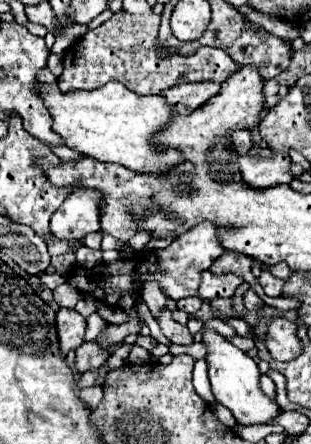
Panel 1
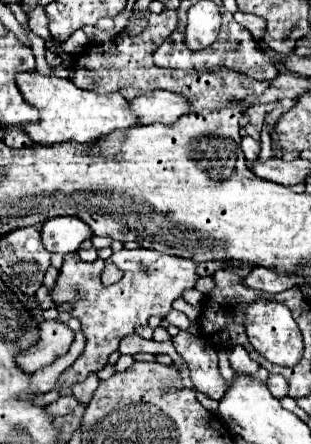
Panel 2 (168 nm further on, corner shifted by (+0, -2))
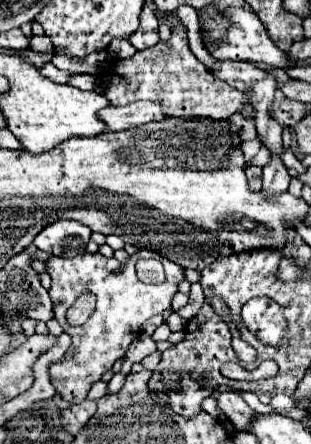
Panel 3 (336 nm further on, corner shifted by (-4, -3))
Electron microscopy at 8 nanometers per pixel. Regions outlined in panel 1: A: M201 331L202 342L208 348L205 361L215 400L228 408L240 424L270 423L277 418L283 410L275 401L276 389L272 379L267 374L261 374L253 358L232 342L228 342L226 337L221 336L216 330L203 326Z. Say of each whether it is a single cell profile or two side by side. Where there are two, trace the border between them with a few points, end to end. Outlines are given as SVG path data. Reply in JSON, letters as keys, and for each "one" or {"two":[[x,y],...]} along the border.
{"A":{"two":[[261,374],[258,379],[259,388],[274,401]]}}

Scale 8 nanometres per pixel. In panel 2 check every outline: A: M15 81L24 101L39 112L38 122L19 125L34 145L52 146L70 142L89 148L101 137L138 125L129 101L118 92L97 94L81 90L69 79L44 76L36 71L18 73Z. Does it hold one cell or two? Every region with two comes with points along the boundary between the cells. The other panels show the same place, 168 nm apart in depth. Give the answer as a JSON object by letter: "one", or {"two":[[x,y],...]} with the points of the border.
{"A":"one"}

